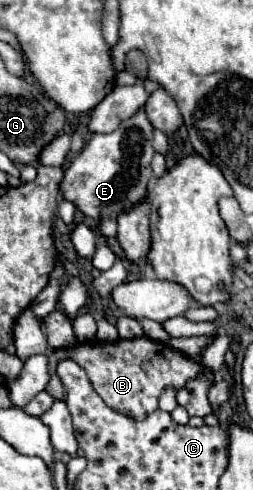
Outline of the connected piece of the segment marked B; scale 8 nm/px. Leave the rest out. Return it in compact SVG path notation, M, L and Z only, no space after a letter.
M147 336L131 338L131 340L119 338L115 342L101 342L101 340L77 342L73 348L59 348L49 354L51 380L49 380L49 390L45 392L53 396L53 400L65 400L65 388L55 374L55 366L63 358L73 358L77 364L81 364L87 370L93 388L109 408L135 420L143 420L145 416L157 410L159 396L165 388L181 390L189 380L197 378L203 370L199 362L193 362L189 356L181 354L169 344L151 340Z

